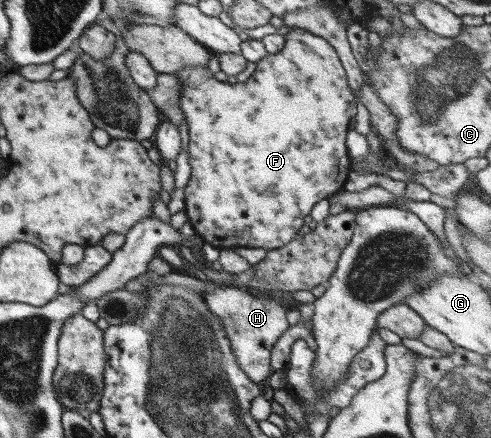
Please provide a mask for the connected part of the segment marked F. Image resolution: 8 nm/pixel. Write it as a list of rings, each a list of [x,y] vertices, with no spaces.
[[[294,28],[285,37],[285,46],[282,51],[267,54],[264,59],[257,62],[252,75],[243,83],[219,81],[214,78],[214,73],[206,66],[194,66],[192,69],[184,68],[176,72],[177,78],[183,86],[179,104],[184,119],[188,125],[190,143],[188,145],[190,154],[190,167],[192,168],[188,184],[183,189],[185,194],[185,212],[188,222],[195,229],[195,233],[203,242],[210,243],[219,249],[233,249],[238,247],[260,247],[260,249],[273,250],[284,247],[292,241],[304,224],[304,218],[311,215],[315,203],[328,199],[332,194],[343,190],[346,179],[351,171],[350,157],[346,148],[346,136],[350,121],[357,114],[358,99],[353,89],[350,89],[347,73],[340,61],[336,50],[323,37],[305,29]]]

